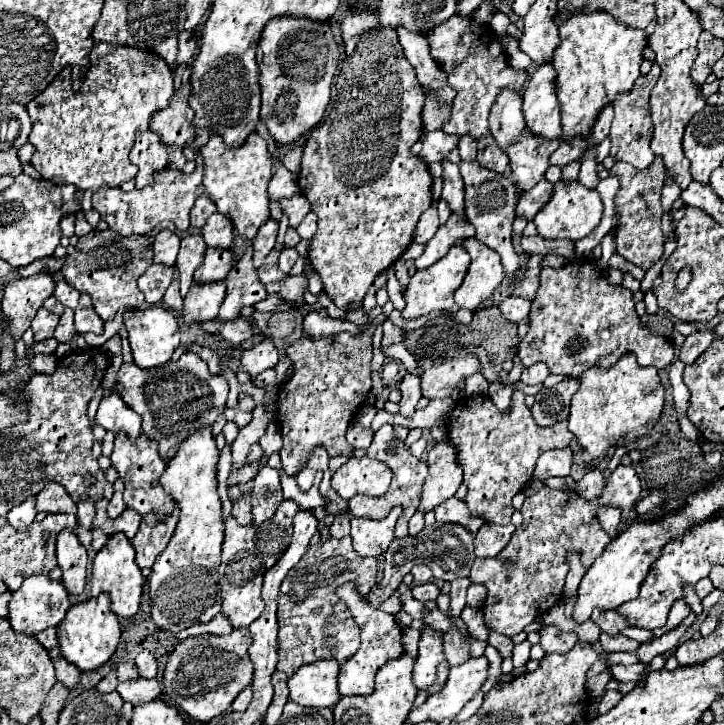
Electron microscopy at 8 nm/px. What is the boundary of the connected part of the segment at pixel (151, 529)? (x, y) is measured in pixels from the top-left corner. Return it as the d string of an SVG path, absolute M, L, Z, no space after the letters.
M174 508L172 514L164 516L162 520L154 514L148 514L148 518L142 518L138 534L132 538L132 544L136 548L136 562L140 568L152 568L160 552L168 546L176 522L178 522L180 510Z

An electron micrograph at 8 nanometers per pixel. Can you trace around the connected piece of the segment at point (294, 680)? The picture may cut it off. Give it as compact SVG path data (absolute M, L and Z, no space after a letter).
M318 660L302 666L290 680L290 700L310 708L332 708L340 700L338 692L340 664L336 660Z

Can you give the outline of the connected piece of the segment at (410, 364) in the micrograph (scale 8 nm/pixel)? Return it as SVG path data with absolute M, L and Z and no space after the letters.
M402 343L381 348L381 351L385 356L400 360L407 370L416 372L418 375L423 374L423 371L418 369L418 363L414 355Z

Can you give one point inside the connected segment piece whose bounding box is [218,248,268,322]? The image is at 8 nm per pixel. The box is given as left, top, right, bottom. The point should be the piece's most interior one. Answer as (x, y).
(244, 287)

